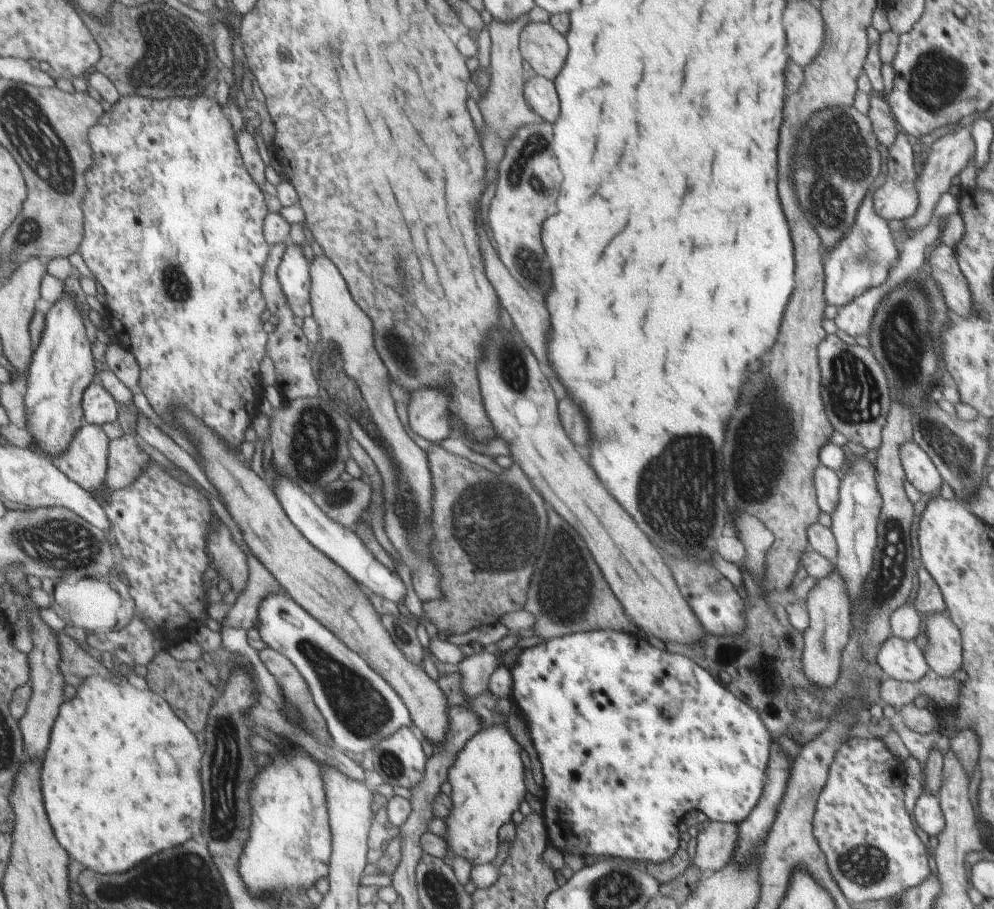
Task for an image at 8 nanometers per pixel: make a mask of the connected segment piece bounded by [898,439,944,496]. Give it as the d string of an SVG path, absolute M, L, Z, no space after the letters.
M907 440L898 448L899 462L904 472L904 478L920 493L935 496L941 494L944 483L935 465L927 454L913 440Z

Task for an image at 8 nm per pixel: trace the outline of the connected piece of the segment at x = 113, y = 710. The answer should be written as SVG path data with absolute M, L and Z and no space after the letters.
M102 676L89 677L85 684L77 689L76 695L63 703L61 714L55 722L55 730L51 736L51 750L47 750L47 758L45 758L45 766L43 766L42 791L55 836L62 843L63 848L75 860L82 862L87 869L104 875L126 873L135 868L139 862L151 858L153 854L163 852L165 848L175 848L179 844L185 844L187 840L193 838L195 832L201 832L203 818L205 818L205 790L203 790L203 782L201 782L203 750L201 750L201 744L194 731L187 726L186 722L182 721L176 710L161 693L139 690L125 680L106 679Z

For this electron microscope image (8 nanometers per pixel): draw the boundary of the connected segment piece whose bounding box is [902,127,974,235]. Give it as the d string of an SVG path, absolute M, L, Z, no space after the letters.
M962 127L956 129L953 133L947 134L937 139L929 148L929 156L927 160L923 162L921 173L915 177L914 189L917 195L917 208L915 214L909 218L903 219L903 228L909 233L914 233L915 230L922 229L925 224L929 222L931 214L933 214L933 208L939 200L939 196L944 192L948 192L951 185L951 178L958 176L961 169L965 167L965 164L969 157L974 154L974 144L969 132L969 127Z

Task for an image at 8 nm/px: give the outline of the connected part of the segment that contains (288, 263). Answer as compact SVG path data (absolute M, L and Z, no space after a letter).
M300 241L298 246L287 243L288 249L278 270L278 277L288 305L299 318L312 316L314 313L311 263L315 260L315 256L309 262L307 256L303 254L302 245L304 245L303 241Z

